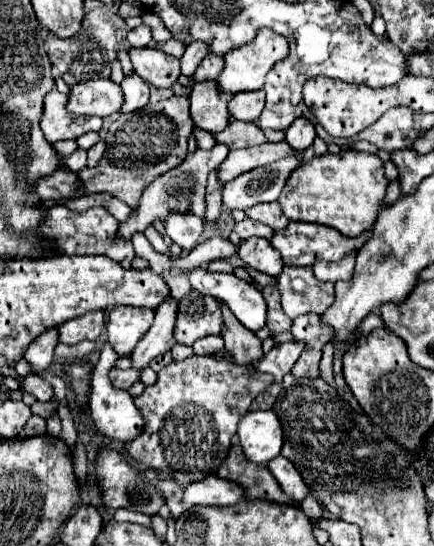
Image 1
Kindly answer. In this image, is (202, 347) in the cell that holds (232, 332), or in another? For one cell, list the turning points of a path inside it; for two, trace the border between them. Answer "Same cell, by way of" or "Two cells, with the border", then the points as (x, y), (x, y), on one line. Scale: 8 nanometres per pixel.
Two cells, with the border (221, 334), (222, 340), (225, 344), (225, 350)

